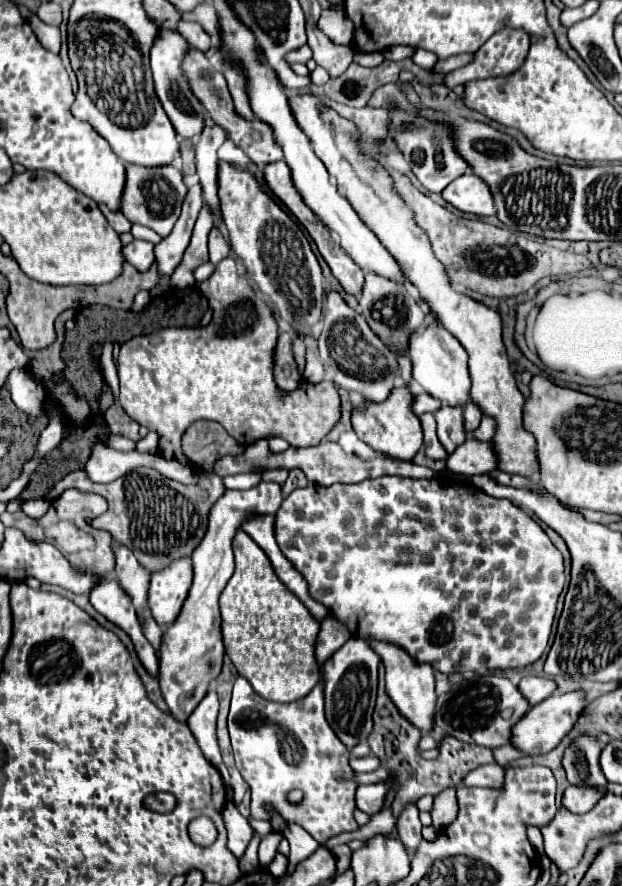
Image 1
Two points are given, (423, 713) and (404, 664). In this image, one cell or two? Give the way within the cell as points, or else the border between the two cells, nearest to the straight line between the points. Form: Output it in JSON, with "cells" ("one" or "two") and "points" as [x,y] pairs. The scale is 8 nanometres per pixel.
{"cells":"one","points":[[417,689]]}

